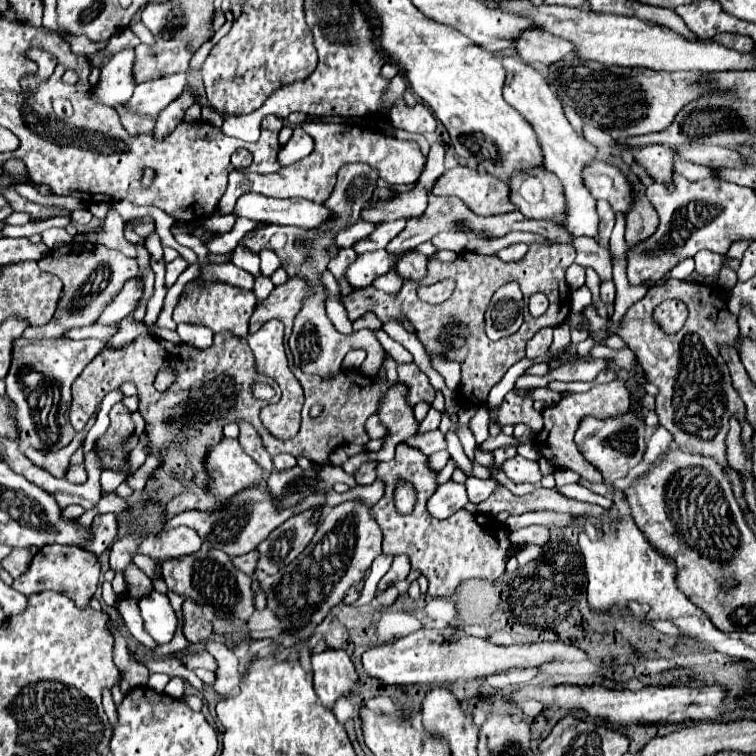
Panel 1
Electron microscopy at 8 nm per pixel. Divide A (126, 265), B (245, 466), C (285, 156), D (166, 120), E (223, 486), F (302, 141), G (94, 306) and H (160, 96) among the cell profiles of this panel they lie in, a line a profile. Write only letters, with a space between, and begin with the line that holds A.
A G
B E
C F
D
H

